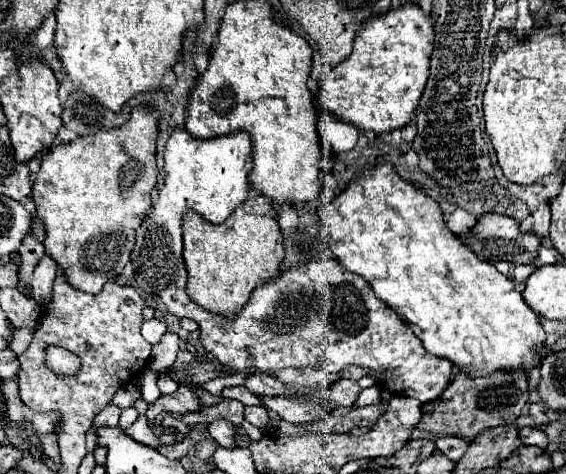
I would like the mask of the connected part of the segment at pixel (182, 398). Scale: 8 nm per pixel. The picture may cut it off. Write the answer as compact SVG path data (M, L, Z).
M181 384L175 394L161 396L155 404L151 404L149 410L147 410L147 418L155 420L161 413L168 412L185 416L185 414L197 412L197 410L201 410L201 402L195 394L195 388L189 386L189 384Z

